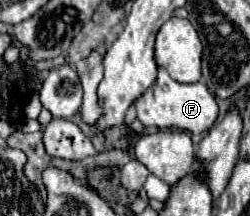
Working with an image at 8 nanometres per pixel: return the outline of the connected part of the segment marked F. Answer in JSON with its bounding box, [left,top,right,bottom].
[137,68,219,134]

